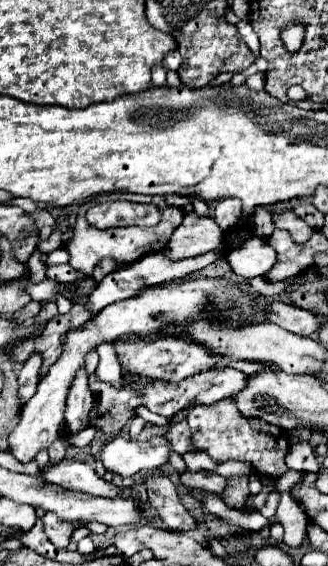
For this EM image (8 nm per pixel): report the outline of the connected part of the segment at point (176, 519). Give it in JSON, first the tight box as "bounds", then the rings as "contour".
{"bounds":[145,475,199,533],"contour":[[[151,475],[145,479],[149,505],[159,517],[159,525],[163,529],[195,533],[199,531],[199,523],[189,515],[189,511],[179,503],[175,485],[165,475]]]}

